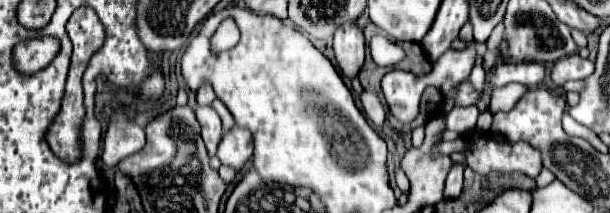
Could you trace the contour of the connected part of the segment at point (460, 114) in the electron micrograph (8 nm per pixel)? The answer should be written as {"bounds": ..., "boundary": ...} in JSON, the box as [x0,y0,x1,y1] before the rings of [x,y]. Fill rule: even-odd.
{"bounds":[446,106,478,134],"boundary":[[[468,106],[468,108],[454,108],[446,118],[446,128],[454,130],[458,134],[468,134],[476,128],[476,120],[478,120],[478,108],[476,106]]]}

